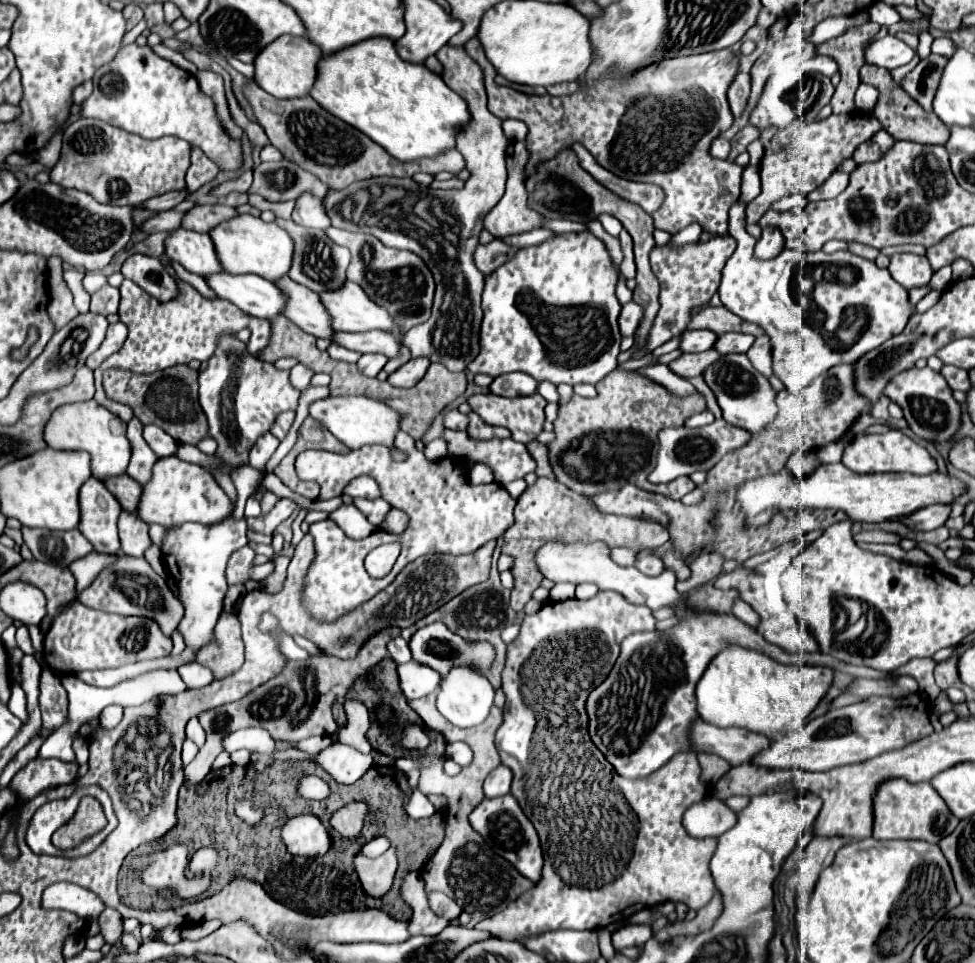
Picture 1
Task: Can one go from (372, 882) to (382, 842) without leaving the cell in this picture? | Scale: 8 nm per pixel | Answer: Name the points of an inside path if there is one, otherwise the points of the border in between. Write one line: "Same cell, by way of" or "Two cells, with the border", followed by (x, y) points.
Two cells, with the border (360, 854), (366, 855), (370, 858), (375, 858), (385, 853), (385, 851), (387, 851), (387, 849), (390, 849), (391, 846)

